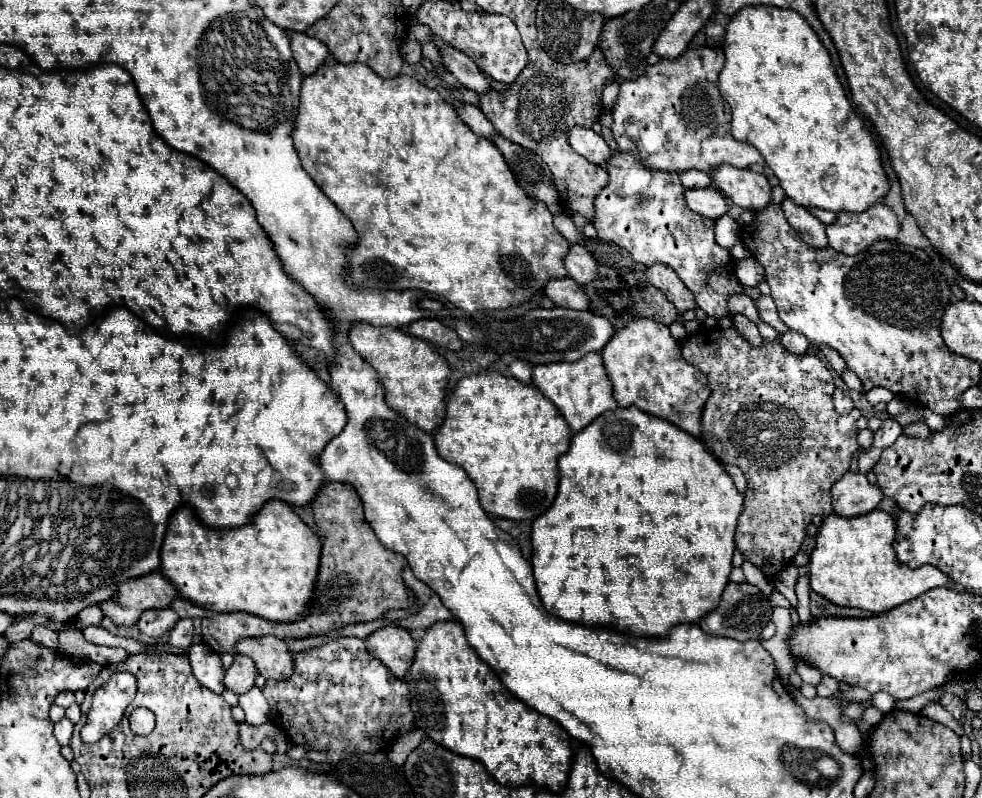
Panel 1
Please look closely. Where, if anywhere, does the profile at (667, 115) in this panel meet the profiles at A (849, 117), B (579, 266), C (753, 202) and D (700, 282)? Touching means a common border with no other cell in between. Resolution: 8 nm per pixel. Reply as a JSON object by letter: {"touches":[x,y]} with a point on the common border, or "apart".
{"A":{"touches":[731,114]},"B":"apart","C":{"touches":[730,165]},"D":{"touches":[644,164]}}

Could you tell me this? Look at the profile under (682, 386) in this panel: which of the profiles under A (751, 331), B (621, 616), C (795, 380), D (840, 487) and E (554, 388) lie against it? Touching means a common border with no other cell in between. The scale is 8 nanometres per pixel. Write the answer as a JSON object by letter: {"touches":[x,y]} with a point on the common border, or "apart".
{"A":"apart","B":{"touches":[663,418]},"C":{"touches":[708,385]},"D":"apart","E":{"touches":[609,378]}}

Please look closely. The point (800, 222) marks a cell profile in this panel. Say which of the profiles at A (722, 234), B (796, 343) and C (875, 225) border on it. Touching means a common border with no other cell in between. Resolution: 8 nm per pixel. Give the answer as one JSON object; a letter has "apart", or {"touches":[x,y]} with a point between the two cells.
{"A":"apart","B":"apart","C":{"touches":[826,236]}}

